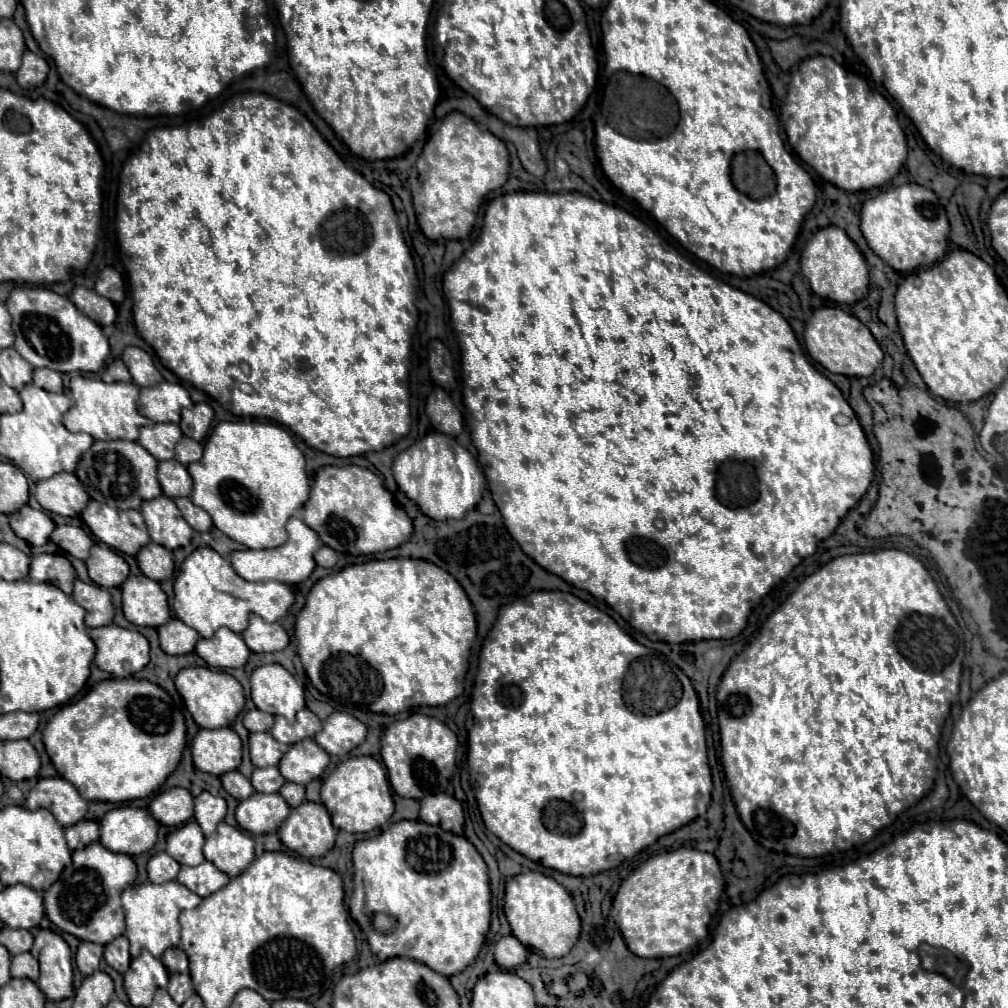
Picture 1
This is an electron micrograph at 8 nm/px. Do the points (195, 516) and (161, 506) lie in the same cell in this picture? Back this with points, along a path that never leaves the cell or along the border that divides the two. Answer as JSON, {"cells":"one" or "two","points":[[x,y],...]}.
{"cells":"two","points":[[174,499],[177,508],[181,511],[181,516],[187,521],[187,524],[189,524],[189,526],[193,528],[194,532]]}

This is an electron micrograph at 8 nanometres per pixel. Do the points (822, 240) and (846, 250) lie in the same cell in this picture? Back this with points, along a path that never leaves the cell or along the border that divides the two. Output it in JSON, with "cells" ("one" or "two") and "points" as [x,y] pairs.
{"cells":"one","points":[[824,232],[849,246]]}

